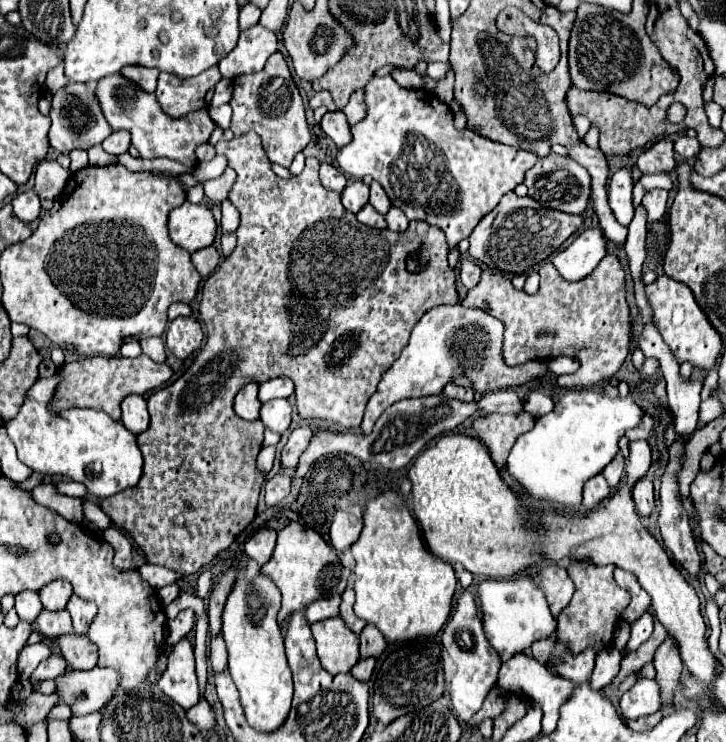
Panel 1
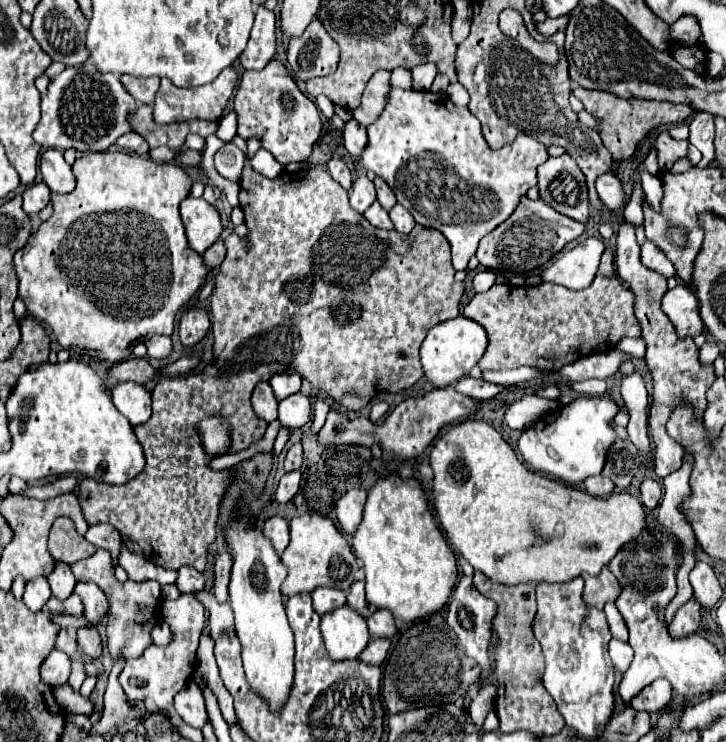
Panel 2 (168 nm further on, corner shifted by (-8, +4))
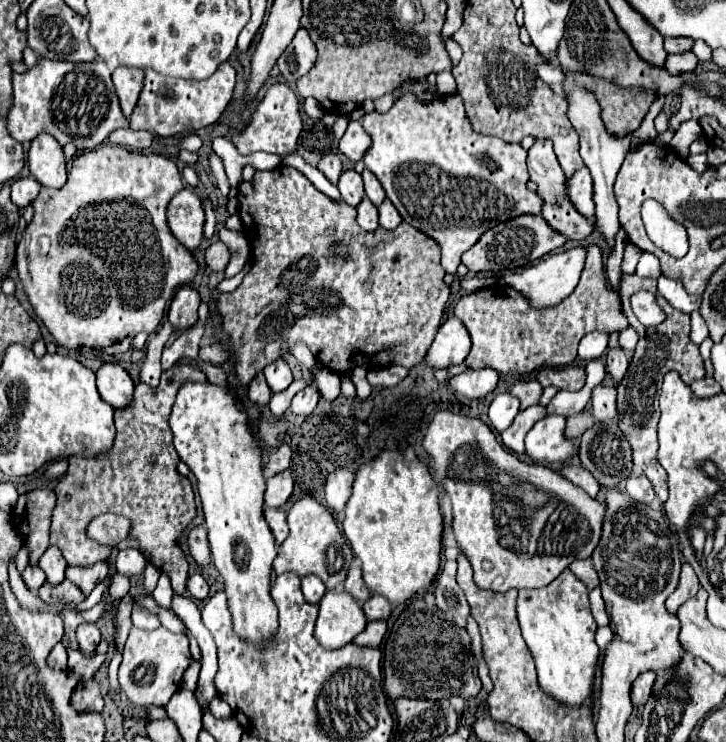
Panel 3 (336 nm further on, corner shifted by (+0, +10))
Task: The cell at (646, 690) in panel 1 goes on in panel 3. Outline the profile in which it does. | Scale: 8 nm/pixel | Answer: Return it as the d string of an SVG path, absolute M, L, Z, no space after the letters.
M645 671L641 673L635 683L633 683L633 689L631 689L631 701L633 705L643 705L647 703L649 695L651 695L651 687L655 683L655 673L653 671Z

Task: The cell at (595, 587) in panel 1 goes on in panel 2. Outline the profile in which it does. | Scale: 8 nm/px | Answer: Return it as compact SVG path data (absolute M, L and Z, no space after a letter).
M607 567L599 575L587 577L583 581L585 581L585 593L583 593L585 603L599 607L599 609L603 609L605 603L615 601L617 595L621 593L617 579L611 575L611 571L607 571Z

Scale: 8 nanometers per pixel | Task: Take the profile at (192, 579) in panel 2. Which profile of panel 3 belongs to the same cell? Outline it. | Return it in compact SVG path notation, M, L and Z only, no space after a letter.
M199 573L187 577L187 589L189 589L189 593L191 593L193 597L197 597L197 599L205 599L207 593L209 593L209 585L207 585L207 581L205 581Z

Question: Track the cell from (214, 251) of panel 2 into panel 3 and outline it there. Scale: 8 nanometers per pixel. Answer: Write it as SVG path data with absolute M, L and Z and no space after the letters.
M221 241L211 243L211 245L207 247L207 251L205 251L205 263L207 263L209 269L213 269L213 271L223 271L223 269L227 267L229 257L231 257L231 253L229 253L227 245L221 243Z

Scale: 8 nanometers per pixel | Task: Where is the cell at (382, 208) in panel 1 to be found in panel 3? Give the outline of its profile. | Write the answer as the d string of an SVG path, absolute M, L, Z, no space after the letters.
M365 169L361 175L365 181L365 195L371 199L373 205L381 205L385 199L385 189L381 189L381 183L377 181L377 177L369 169Z

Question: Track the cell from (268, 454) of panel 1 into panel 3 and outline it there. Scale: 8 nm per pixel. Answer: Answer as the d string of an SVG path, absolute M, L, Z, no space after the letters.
M293 381L289 389L285 389L285 391L277 393L277 395L273 395L273 397L271 397L271 403L273 403L273 405L269 405L271 415L273 415L273 417L281 417L281 415L285 413L285 409L289 407L289 401L291 401L291 399L295 397L295 393L301 391L305 385L307 385L307 381Z

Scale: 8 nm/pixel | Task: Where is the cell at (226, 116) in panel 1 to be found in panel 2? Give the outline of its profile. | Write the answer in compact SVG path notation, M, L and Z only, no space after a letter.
M229 111L221 121L219 121L219 129L217 129L217 137L223 141L223 143L231 143L233 137L235 137L235 131L237 131L237 119L235 119L235 113Z

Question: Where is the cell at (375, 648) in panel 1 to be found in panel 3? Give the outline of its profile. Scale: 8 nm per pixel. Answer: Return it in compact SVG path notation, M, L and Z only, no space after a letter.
M373 595L369 601L363 603L363 613L365 613L367 621L389 619L391 605L389 605L389 601L385 601L385 597L381 597L381 595Z

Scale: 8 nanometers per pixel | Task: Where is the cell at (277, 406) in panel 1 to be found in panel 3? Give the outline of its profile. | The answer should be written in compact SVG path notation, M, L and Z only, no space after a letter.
M307 385L303 391L299 391L293 401L291 401L291 411L293 415L303 415L307 417L315 405L317 405L317 399L319 399L319 391L315 385Z

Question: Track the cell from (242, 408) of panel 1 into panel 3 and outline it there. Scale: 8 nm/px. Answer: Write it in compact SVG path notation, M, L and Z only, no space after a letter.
M257 373L257 375L253 377L253 381L249 383L247 397L249 397L251 403L255 403L255 405L259 405L259 407L263 407L263 405L269 403L269 399L271 399L271 389L269 389L263 373Z

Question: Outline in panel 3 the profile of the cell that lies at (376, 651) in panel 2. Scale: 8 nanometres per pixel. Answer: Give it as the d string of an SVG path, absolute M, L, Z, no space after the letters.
M373 621L365 627L363 633L359 633L353 643L355 645L361 645L361 647L379 647L383 637L385 637L385 631L387 631L387 625L385 621Z

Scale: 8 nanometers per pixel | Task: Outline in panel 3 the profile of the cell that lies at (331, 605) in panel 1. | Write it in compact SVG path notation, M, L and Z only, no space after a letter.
M305 575L301 579L301 589L303 589L303 595L305 595L307 603L311 603L311 605L319 603L321 597L325 595L325 591L327 591L323 581L317 575Z

